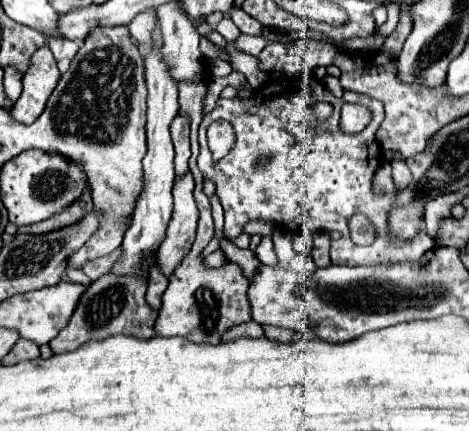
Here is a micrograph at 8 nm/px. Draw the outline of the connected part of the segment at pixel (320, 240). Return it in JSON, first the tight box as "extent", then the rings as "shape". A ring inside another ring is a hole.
{"extent":[313,234,331,268],"shape":[[[315,234],[313,236],[313,260],[317,268],[325,268],[331,266],[331,258],[329,258],[329,234]]]}

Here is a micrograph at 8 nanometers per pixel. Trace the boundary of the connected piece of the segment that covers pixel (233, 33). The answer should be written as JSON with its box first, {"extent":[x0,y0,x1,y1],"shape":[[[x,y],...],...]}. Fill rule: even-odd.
{"extent":[217,17,241,42],"shape":[[[225,17],[217,26],[217,32],[221,34],[221,36],[225,36],[229,42],[233,42],[241,32],[239,32],[239,28],[233,24],[233,20],[229,17]]]}

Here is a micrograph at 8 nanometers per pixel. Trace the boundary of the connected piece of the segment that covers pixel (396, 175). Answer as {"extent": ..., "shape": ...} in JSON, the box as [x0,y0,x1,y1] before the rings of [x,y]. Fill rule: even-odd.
{"extent":[391,160,411,190],"shape":[[[393,160],[391,168],[393,168],[393,182],[395,182],[397,190],[403,188],[403,186],[407,186],[407,182],[411,182],[411,172],[405,166],[403,160]]]}

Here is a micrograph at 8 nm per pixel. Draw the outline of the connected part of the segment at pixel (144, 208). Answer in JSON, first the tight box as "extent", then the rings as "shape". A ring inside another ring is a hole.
{"extent":[115,48,179,274],"shape":[[[159,48],[151,50],[145,60],[145,80],[147,80],[147,154],[143,158],[143,190],[135,202],[133,210],[133,220],[131,226],[125,232],[125,242],[123,242],[123,258],[115,264],[115,274],[133,274],[139,272],[143,266],[143,256],[147,252],[153,252],[159,248],[159,244],[165,238],[167,222],[171,218],[173,210],[173,142],[171,142],[171,132],[169,126],[173,118],[179,112],[177,104],[177,86],[167,78],[167,70],[163,70],[163,62],[159,62]]]}

